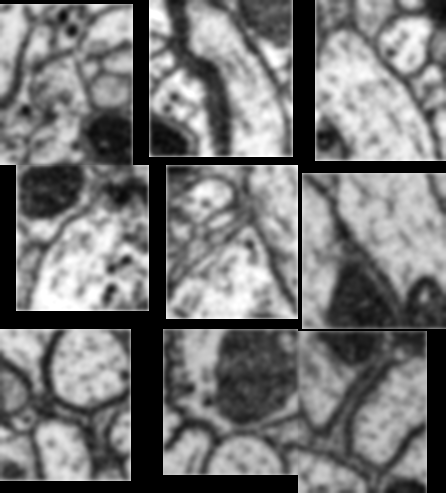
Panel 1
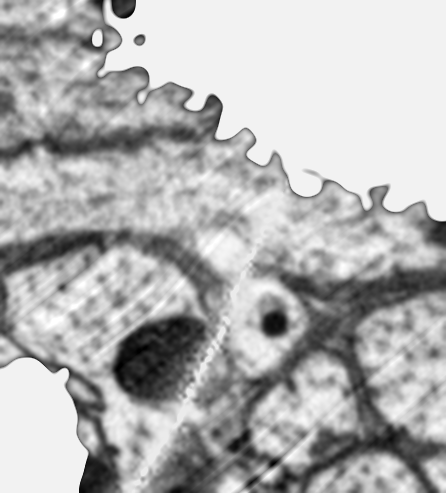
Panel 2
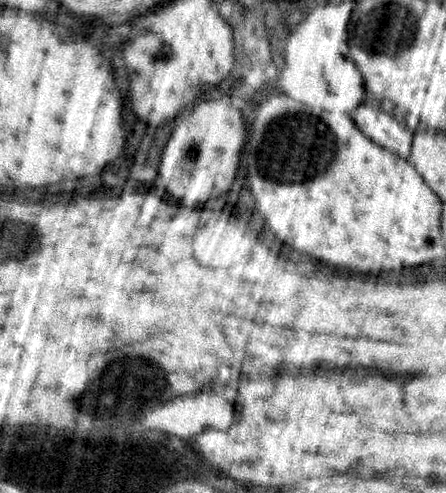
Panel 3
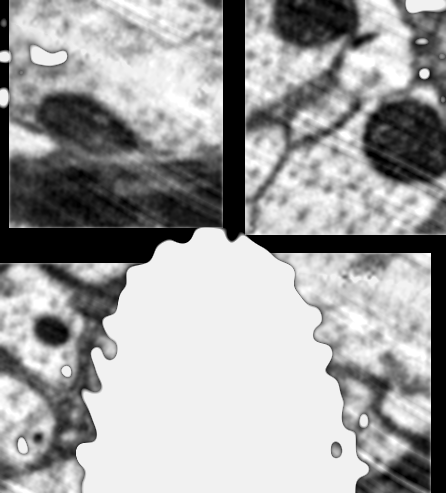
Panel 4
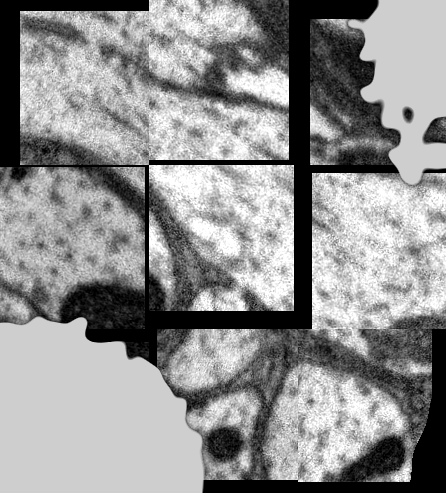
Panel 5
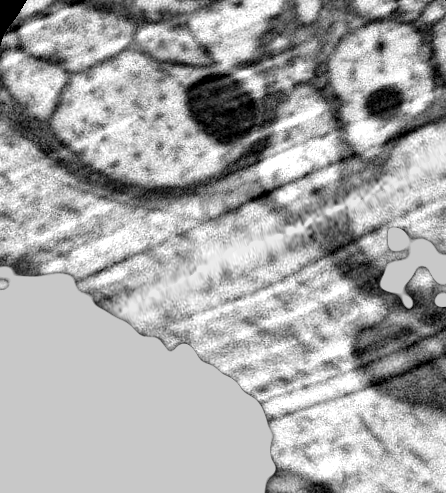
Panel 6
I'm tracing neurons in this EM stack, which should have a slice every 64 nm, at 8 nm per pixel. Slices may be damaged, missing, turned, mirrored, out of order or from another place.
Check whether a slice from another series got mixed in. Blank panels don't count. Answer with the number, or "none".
1

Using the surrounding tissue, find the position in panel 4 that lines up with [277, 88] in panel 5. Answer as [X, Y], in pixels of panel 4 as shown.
[412, 410]

